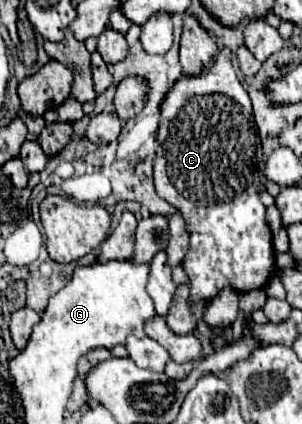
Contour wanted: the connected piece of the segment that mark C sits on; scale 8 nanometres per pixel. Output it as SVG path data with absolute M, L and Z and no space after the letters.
M228 51L218 55L214 67L202 75L182 75L166 93L160 105L160 127L156 137L154 185L156 193L174 205L190 231L190 249L182 261L190 277L190 301L210 301L222 287L250 291L264 287L274 271L272 235L266 225L266 207L260 201L258 163L262 161L262 145L252 115L252 103L240 85Z

